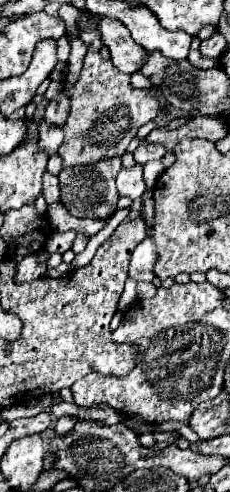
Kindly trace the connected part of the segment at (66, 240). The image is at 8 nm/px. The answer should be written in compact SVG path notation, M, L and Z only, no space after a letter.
M68 230L68 232L62 232L62 234L52 234L46 240L46 250L48 252L60 252L60 254L64 254L66 250L70 250L74 238L76 238L74 230Z

